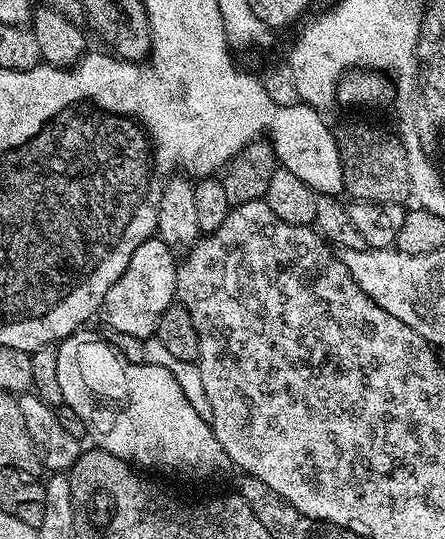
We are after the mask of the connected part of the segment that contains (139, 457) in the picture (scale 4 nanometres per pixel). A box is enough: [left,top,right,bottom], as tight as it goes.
[56,330,229,475]

